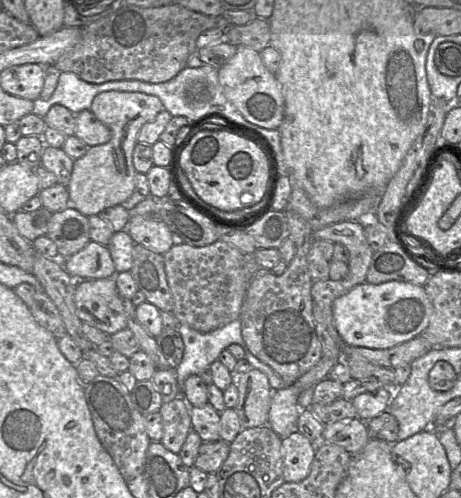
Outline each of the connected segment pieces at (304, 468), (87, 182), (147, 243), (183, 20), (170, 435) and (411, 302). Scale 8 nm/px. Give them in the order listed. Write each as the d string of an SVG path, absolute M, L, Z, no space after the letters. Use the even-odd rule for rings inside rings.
M297 431L282 439L285 482L300 482L309 475L317 444Z
M104 91L98 93L90 106L90 110L99 121L111 131L111 138L105 144L89 146L87 152L74 160L70 181L67 185L70 205L85 216L97 215L103 209L122 204L136 191L135 178L137 171L133 165L133 150L137 143L137 135L141 127L152 121L164 109L161 100L154 95L130 91Z
M130 216L126 230L134 243L159 254L166 253L173 245L172 232L161 220Z
M179 4L160 7L122 5L111 14L82 26L80 41L62 54L53 65L61 72L72 72L93 84L115 80L162 83L174 78L187 66L188 58L197 51L196 40L202 32L212 28L228 29L230 26L221 15L205 15Z
M183 397L163 403L160 408L162 416L163 446L176 454L179 454L187 435L192 430L190 406Z
M365 282L333 302L334 326L343 342L369 349L389 349L419 336L428 327L432 313L424 286L409 282Z

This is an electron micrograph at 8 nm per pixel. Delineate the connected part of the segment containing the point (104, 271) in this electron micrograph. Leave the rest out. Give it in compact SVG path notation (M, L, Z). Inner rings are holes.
M94 241L69 258L60 260L63 268L77 283L114 277L117 273L108 247Z

